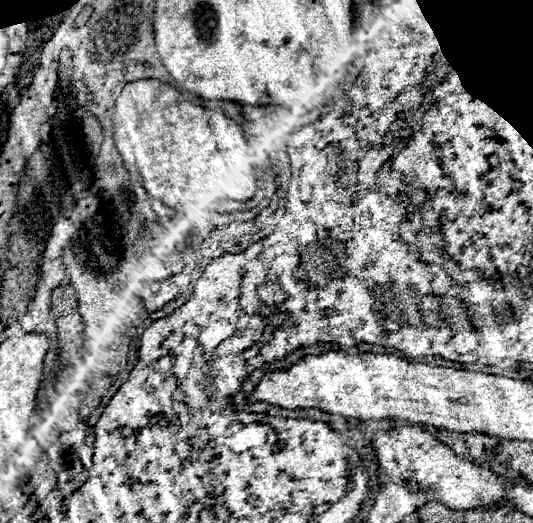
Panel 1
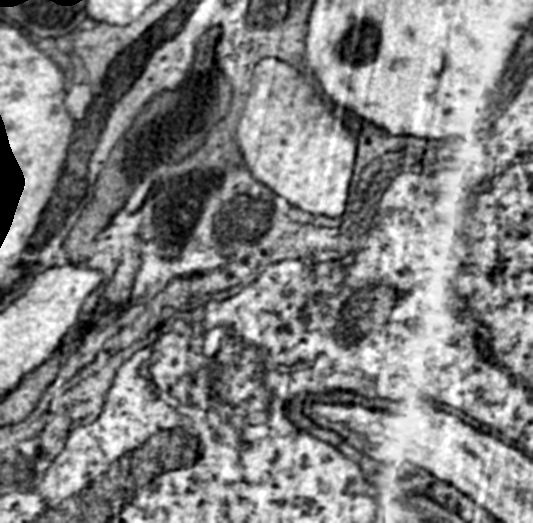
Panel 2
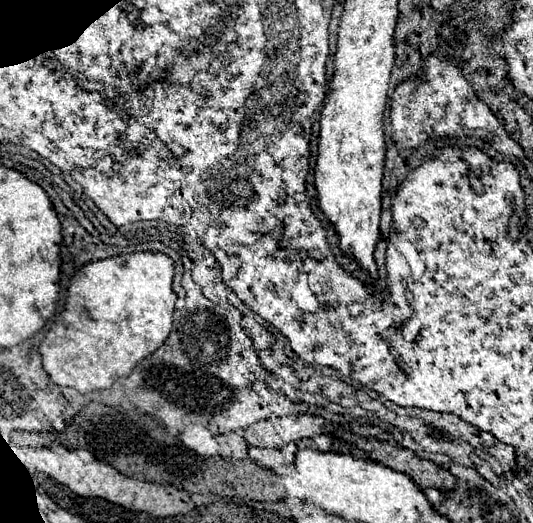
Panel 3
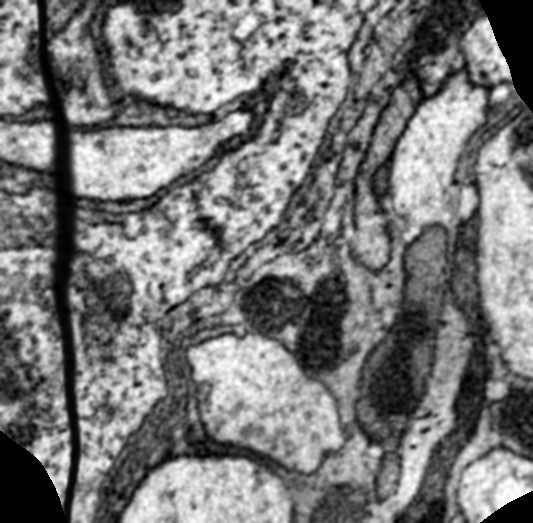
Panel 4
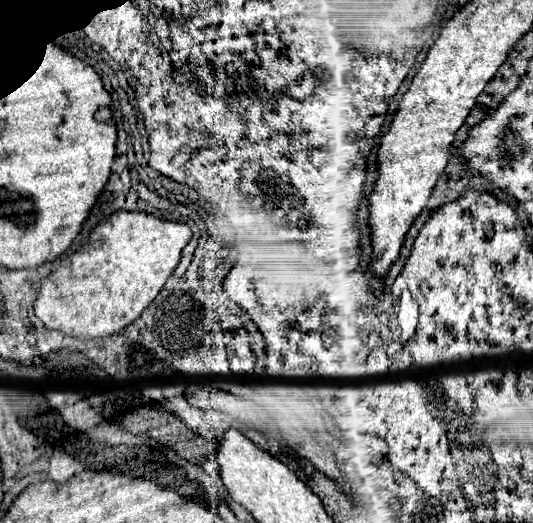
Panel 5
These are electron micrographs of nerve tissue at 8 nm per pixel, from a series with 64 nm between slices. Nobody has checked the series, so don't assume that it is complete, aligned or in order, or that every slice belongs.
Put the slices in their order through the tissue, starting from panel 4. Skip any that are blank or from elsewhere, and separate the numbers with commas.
4, 3, 1, 5, 2

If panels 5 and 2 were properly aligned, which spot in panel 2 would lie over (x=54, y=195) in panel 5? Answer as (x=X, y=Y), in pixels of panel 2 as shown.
(x=377, y=74)

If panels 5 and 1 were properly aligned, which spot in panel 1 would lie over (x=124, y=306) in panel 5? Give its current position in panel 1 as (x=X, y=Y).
(x=155, y=179)

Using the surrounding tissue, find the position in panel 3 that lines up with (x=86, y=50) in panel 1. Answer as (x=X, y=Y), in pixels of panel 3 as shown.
(x=17, y=422)

